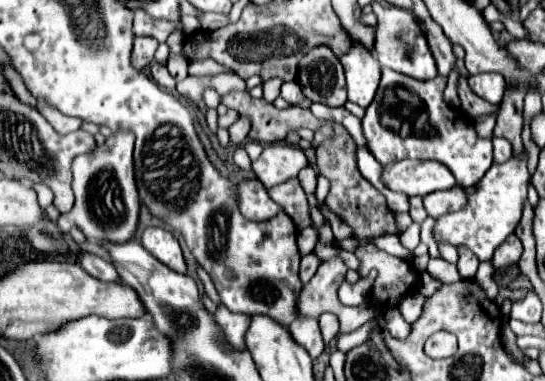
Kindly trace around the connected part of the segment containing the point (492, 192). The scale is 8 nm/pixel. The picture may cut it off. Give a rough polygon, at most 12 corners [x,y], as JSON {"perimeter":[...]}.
{"perimeter":[[527,154],[493,164],[461,212],[437,218],[437,242],[481,262],[517,228]]}

